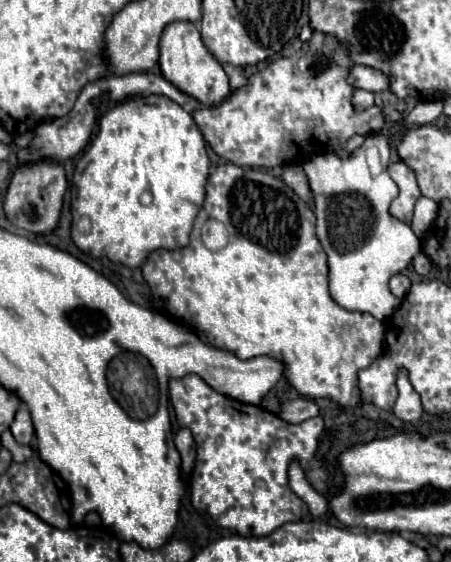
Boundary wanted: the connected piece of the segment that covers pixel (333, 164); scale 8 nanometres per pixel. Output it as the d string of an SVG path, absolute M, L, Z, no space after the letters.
M398 126L388 134L370 134L366 136L366 144L348 156L338 156L334 152L314 154L302 164L316 202L314 216L318 220L318 240L328 254L330 294L336 296L342 308L368 312L378 320L398 310L400 300L388 290L388 280L402 272L418 252L418 240L412 228L388 212L398 194L398 186L388 174L388 142L398 134Z

